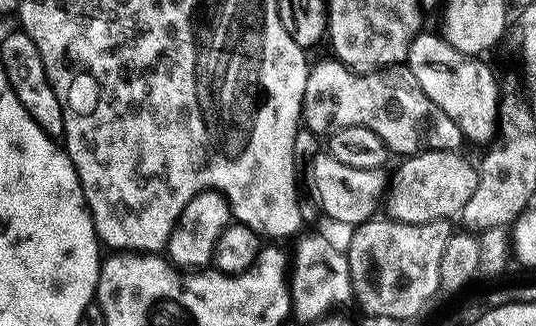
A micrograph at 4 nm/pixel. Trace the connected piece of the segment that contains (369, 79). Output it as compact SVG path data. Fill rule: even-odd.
M328 59L310 68L305 102L301 108L304 128L318 135L343 127L367 127L375 131L390 154L412 155L424 149L460 150L463 136L459 127L424 94L405 63L375 73L356 73L342 61Z

